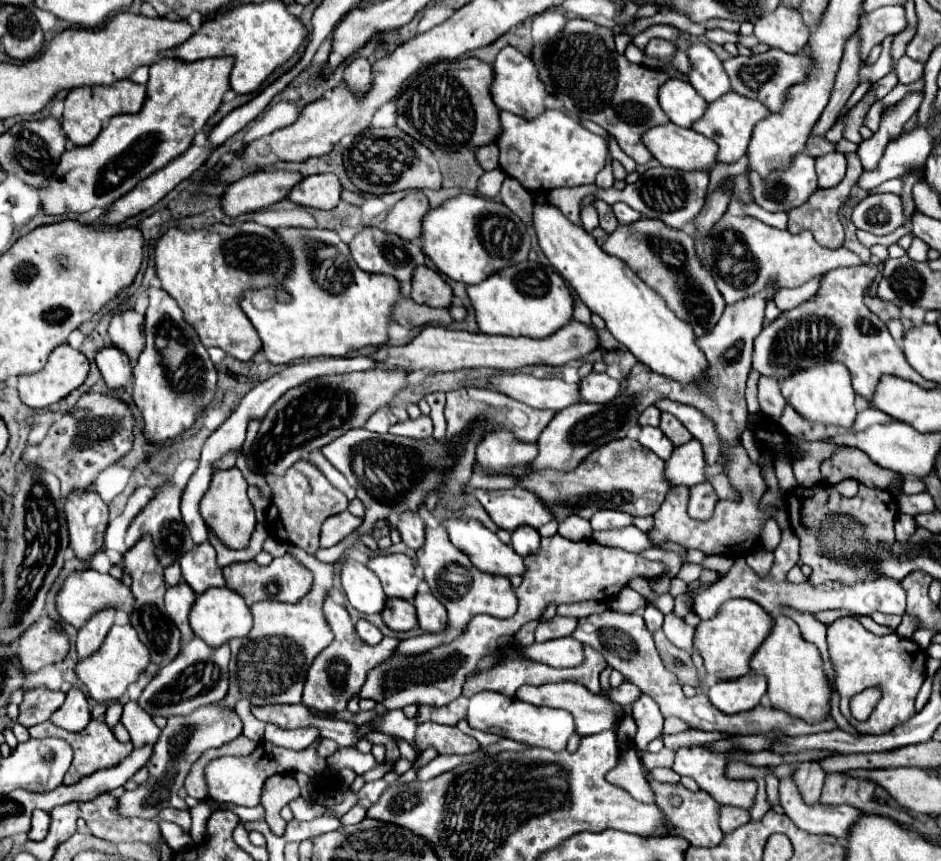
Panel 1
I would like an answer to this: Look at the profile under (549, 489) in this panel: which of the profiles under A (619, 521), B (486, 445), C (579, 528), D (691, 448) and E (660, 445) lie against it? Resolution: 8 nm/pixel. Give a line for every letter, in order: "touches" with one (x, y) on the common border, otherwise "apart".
A: touches (611, 509)
B: touches (516, 465)
C: touches (575, 515)
D: touches (665, 477)
E: touches (650, 449)

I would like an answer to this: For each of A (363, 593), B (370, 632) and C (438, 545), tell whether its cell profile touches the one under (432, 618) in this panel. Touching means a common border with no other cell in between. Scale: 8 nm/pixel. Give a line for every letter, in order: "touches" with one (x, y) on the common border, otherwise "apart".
A: apart
B: apart
C: touches (446, 613)

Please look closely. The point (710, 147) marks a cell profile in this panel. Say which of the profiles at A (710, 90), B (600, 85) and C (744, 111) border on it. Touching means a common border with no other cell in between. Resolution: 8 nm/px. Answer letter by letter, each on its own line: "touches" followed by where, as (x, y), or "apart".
A: apart
B: touches (644, 133)
C: touches (709, 139)

